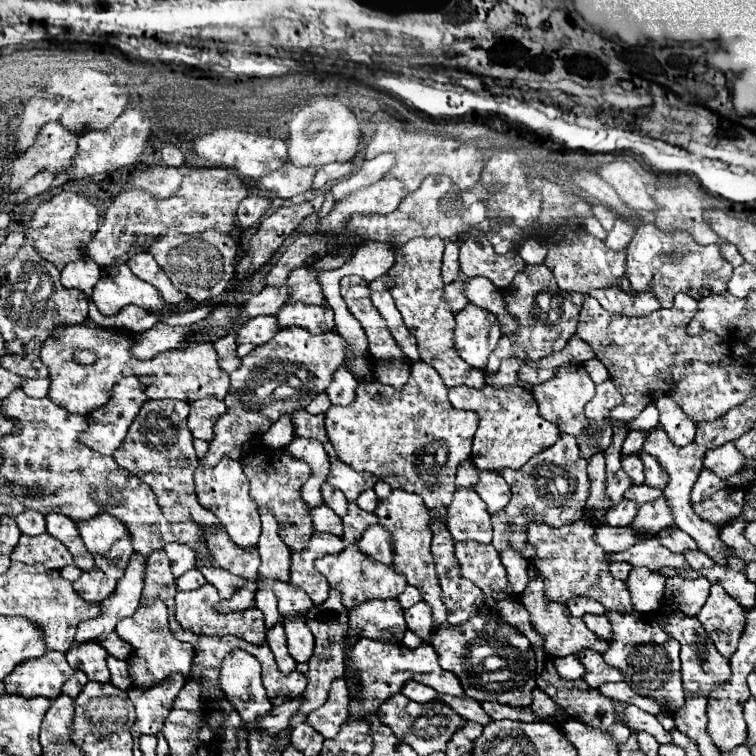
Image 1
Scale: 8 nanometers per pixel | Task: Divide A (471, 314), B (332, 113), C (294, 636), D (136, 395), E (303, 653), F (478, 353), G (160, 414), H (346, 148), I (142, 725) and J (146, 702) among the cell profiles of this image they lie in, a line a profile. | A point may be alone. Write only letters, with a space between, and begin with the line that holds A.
A F
B H
C E
D
G
I J

